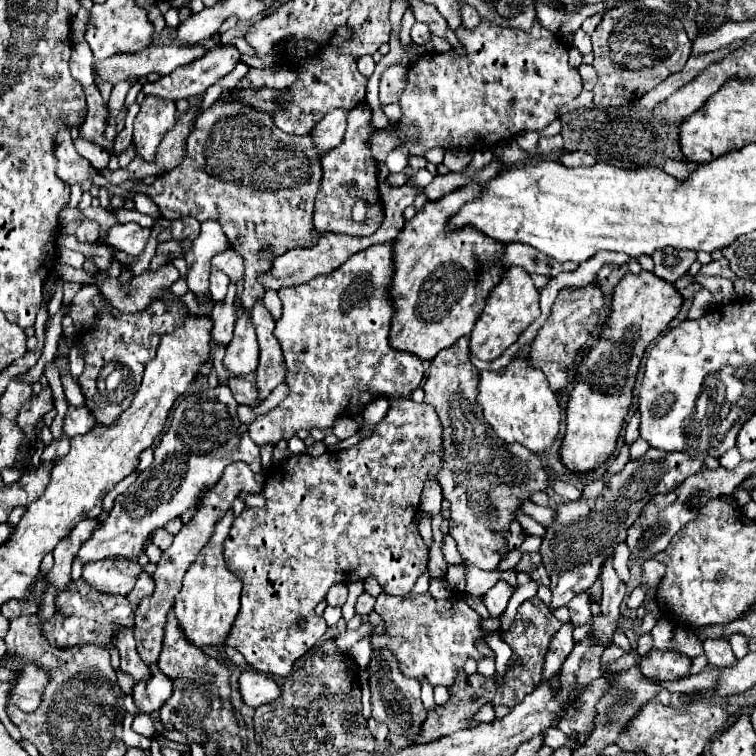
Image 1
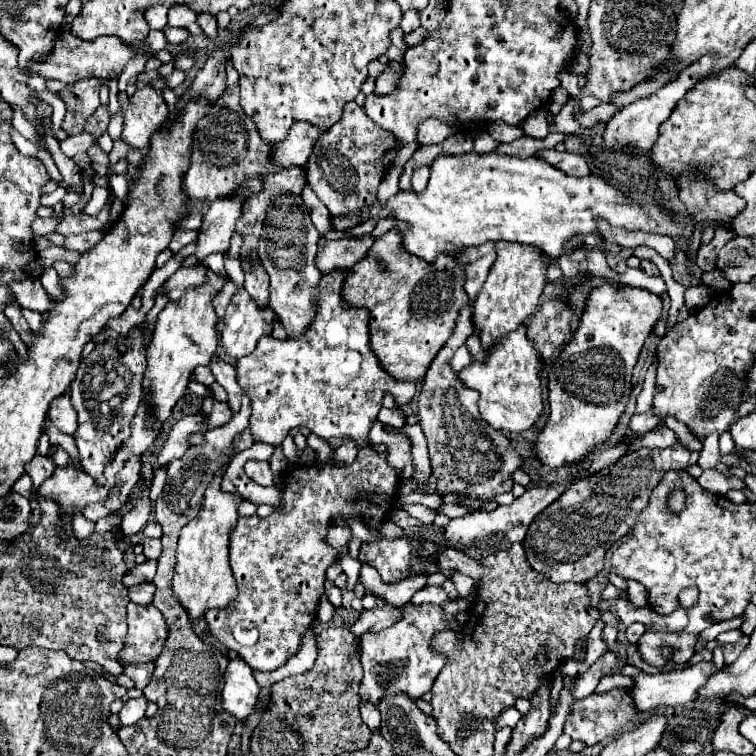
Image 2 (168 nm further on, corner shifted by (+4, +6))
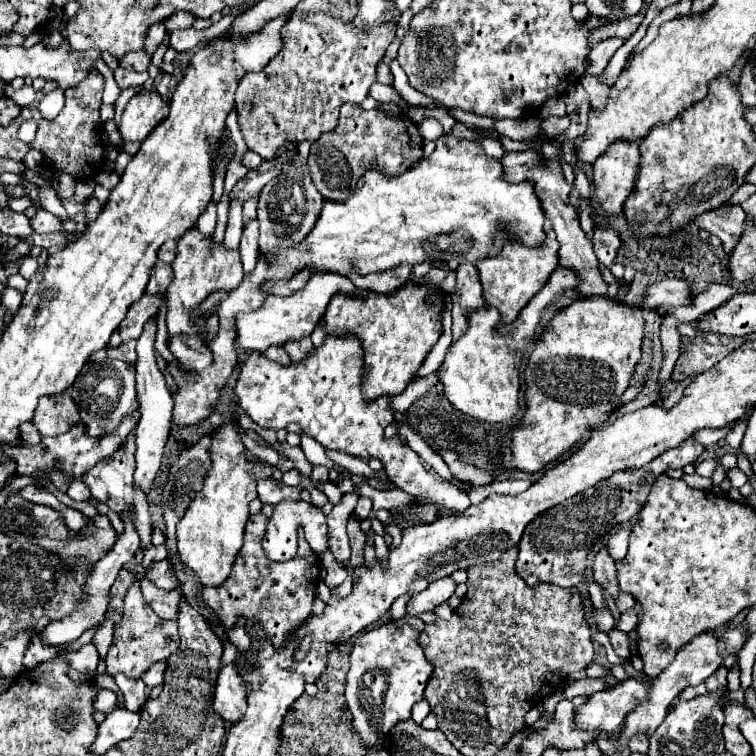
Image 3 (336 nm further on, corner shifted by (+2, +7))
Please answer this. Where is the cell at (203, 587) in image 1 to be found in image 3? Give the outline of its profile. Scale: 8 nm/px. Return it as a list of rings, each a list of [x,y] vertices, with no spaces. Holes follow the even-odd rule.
[[[223,422],[219,430],[209,436],[213,440],[213,468],[205,478],[203,490],[197,492],[177,524],[177,548],[181,562],[193,570],[201,586],[217,588],[229,578],[233,560],[241,550],[243,530],[249,518],[249,502],[257,498],[257,476],[271,476],[271,466],[267,462],[253,464],[245,458],[245,446],[229,422]]]

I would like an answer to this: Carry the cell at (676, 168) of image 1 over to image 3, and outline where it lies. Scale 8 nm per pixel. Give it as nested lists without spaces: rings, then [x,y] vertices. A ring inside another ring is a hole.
[[[721,204],[719,208],[695,216],[693,224],[697,228],[703,228],[719,236],[723,242],[723,249],[729,254],[743,234],[743,220],[745,220],[745,210],[741,206]]]

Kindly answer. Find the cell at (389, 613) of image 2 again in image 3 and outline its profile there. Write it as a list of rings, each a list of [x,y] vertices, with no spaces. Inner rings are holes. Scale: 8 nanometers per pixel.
[[[447,576],[441,580],[435,580],[429,584],[429,588],[425,588],[425,592],[419,592],[417,596],[413,596],[407,604],[407,614],[409,616],[419,616],[423,612],[435,610],[439,604],[443,604],[445,600],[449,600],[455,592],[455,582]]]

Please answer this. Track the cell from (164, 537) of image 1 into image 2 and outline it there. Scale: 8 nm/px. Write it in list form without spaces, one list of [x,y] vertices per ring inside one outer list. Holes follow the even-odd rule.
[[[141,539],[141,545],[147,559],[157,559],[161,555],[161,539]]]

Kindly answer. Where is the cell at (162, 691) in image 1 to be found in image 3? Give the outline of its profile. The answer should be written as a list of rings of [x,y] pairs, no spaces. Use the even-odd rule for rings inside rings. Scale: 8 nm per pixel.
[[[117,708],[115,712],[107,714],[105,722],[99,724],[99,734],[93,744],[95,754],[105,754],[111,746],[119,744],[121,740],[127,740],[133,736],[141,722],[139,712],[129,712],[127,708]]]

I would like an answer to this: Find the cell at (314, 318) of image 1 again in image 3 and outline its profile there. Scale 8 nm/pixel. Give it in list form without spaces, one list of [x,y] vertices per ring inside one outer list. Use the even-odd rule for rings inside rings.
[[[329,334],[307,358],[287,366],[269,360],[263,352],[251,352],[239,368],[235,394],[241,408],[261,428],[281,430],[287,424],[297,422],[305,434],[313,436],[325,448],[333,448],[363,460],[379,458],[389,480],[413,496],[429,498],[431,502],[453,512],[461,512],[471,506],[465,490],[429,472],[421,464],[419,456],[401,442],[401,438],[383,438],[385,426],[395,420],[391,396],[381,396],[373,402],[363,398],[363,346],[353,334]]]

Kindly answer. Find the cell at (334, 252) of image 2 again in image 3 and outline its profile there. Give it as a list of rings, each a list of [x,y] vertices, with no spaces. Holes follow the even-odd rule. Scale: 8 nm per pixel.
[[[401,264],[393,270],[385,270],[385,272],[373,272],[373,274],[359,274],[355,270],[349,272],[349,280],[353,284],[357,284],[357,288],[361,290],[375,290],[375,292],[393,292],[397,290],[401,284],[405,284],[409,280],[411,274],[411,264]]]

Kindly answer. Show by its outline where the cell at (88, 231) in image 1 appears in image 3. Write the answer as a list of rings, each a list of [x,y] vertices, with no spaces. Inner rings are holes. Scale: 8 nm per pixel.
[[[39,208],[37,210],[37,216],[31,218],[31,226],[33,226],[33,230],[37,234],[43,234],[43,232],[57,232],[57,230],[61,230],[63,228],[63,222],[55,214]]]

